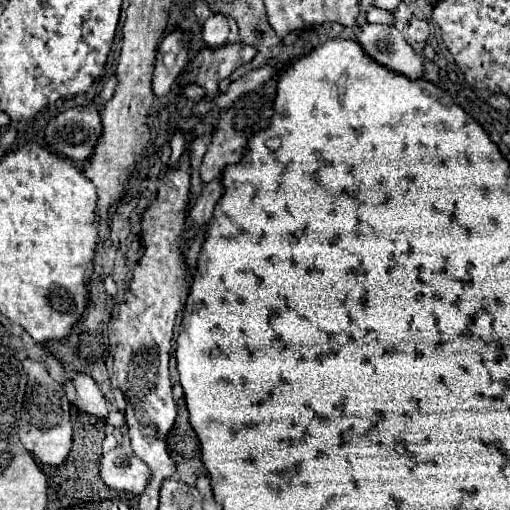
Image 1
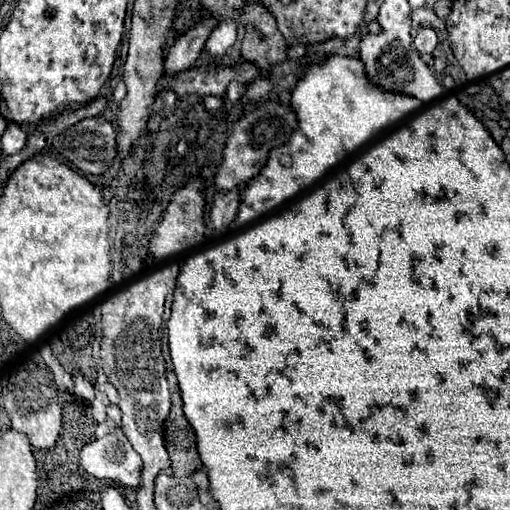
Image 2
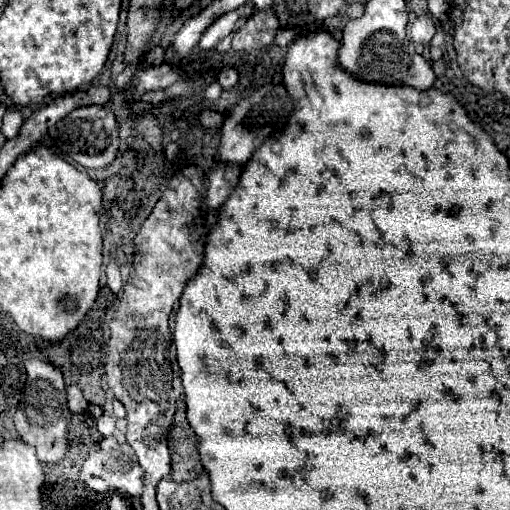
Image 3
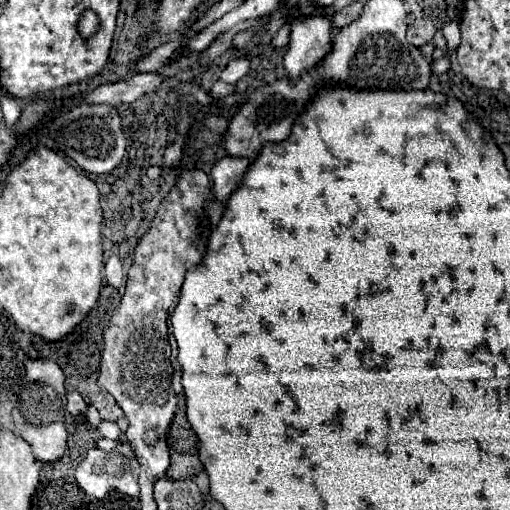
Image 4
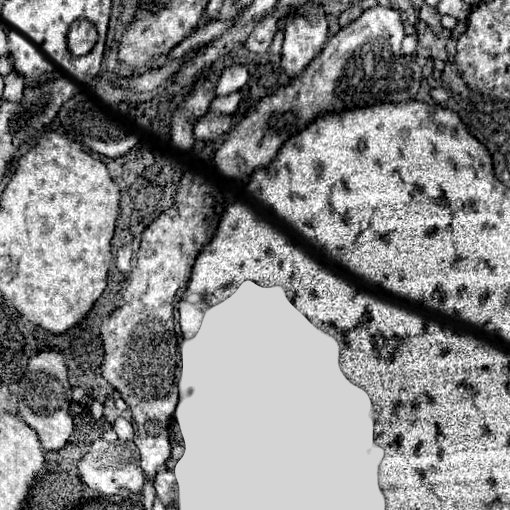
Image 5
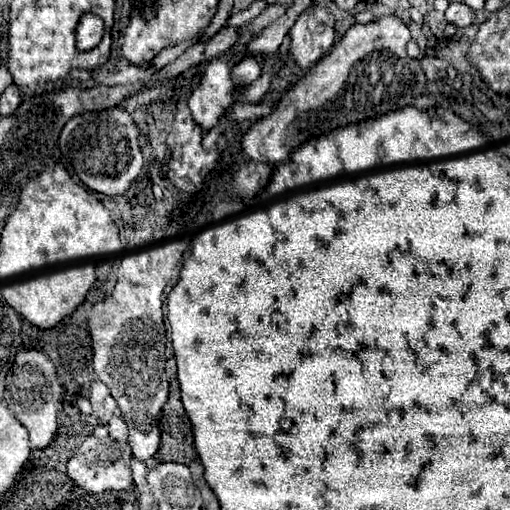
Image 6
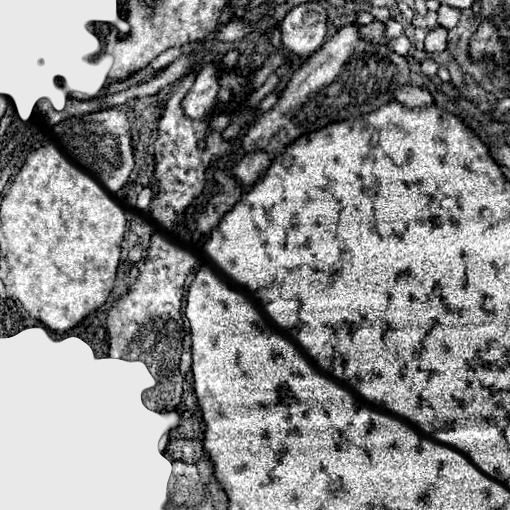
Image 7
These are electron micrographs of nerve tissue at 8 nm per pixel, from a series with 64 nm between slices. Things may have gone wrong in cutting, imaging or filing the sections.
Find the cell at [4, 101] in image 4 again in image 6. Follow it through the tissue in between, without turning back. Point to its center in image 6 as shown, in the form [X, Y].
[11, 100]

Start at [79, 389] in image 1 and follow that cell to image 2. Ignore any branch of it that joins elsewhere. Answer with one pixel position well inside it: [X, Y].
[82, 387]

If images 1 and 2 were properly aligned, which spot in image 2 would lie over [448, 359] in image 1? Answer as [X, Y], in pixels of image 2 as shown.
[442, 349]

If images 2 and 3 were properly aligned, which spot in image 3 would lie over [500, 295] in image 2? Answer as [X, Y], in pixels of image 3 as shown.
[507, 306]

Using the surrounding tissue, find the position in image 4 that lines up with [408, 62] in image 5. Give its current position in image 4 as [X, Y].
[412, 55]

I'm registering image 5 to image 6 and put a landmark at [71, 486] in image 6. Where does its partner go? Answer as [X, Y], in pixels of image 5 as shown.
[80, 488]

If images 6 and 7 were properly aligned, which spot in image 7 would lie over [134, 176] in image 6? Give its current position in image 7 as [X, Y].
[120, 176]

